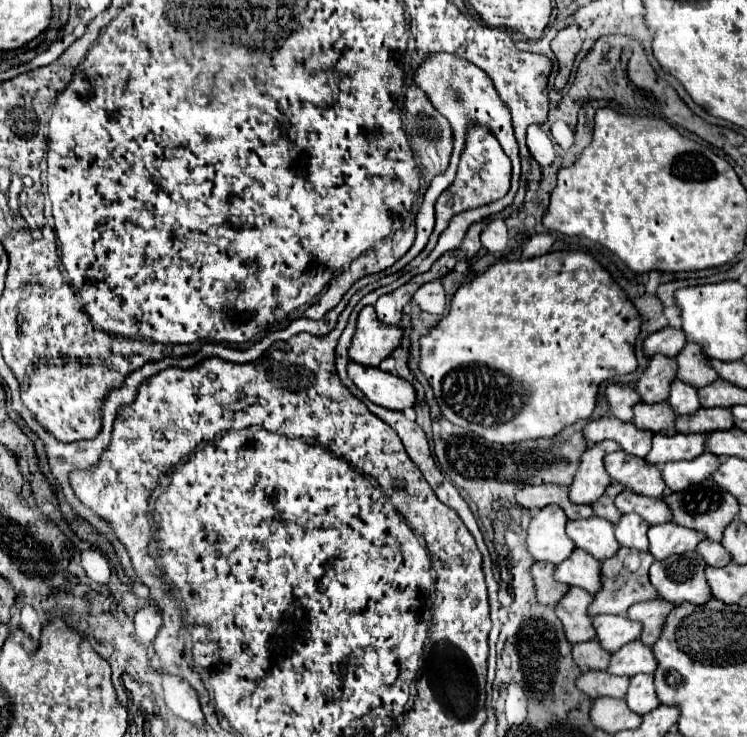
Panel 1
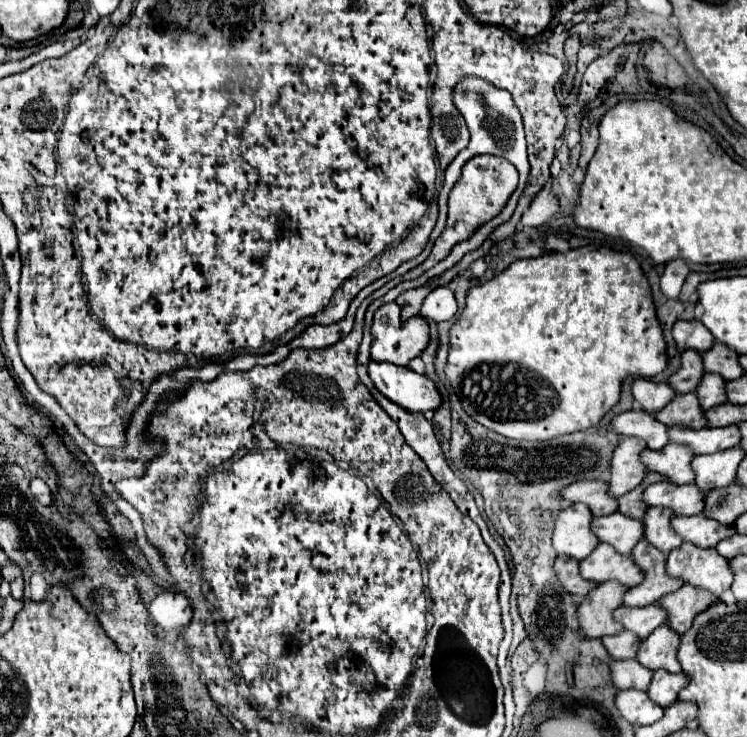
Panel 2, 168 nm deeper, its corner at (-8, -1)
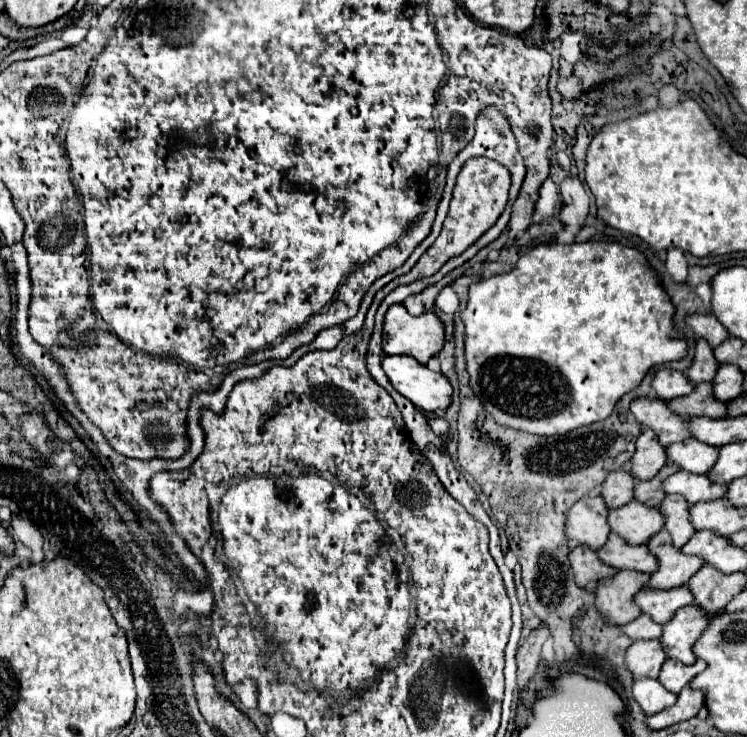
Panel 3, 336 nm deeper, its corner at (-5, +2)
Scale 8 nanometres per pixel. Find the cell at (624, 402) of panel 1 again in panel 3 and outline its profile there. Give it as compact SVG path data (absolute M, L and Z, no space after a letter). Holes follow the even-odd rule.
M658 370L652 378L652 388L656 396L664 402L686 396L692 392L692 384L686 380L686 376L678 370Z

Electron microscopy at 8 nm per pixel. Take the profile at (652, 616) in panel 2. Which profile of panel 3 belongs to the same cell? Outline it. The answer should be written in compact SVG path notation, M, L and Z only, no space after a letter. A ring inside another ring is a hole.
M686 586L672 590L642 588L634 596L634 602L636 606L640 606L642 614L648 614L656 624L666 624L670 616L676 614L676 610L680 610L686 604L692 604L692 596L688 592L690 590Z

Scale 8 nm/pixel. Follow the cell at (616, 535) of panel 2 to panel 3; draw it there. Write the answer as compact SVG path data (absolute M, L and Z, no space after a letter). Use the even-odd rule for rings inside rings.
M632 500L626 506L608 512L608 526L612 532L622 536L626 544L638 546L646 544L648 538L664 526L664 518L658 508L648 508Z

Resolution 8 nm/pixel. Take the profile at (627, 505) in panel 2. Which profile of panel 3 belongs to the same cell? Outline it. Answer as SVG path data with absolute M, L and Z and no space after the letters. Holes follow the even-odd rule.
M666 464L652 480L648 480L648 482L636 482L636 486L634 486L634 500L638 500L638 502L642 502L642 504L646 504L646 506L652 506L652 508L656 508L660 502L662 502L662 498L664 498L664 492L662 492L662 482L668 478L668 476L672 476L674 472L678 472L680 468L676 466L676 464Z

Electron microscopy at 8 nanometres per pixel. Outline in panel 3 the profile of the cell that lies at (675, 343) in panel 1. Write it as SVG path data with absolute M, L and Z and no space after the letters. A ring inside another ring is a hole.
M712 314L686 316L686 326L690 326L692 332L698 338L704 338L712 348L716 348L724 338L728 338L726 328Z

